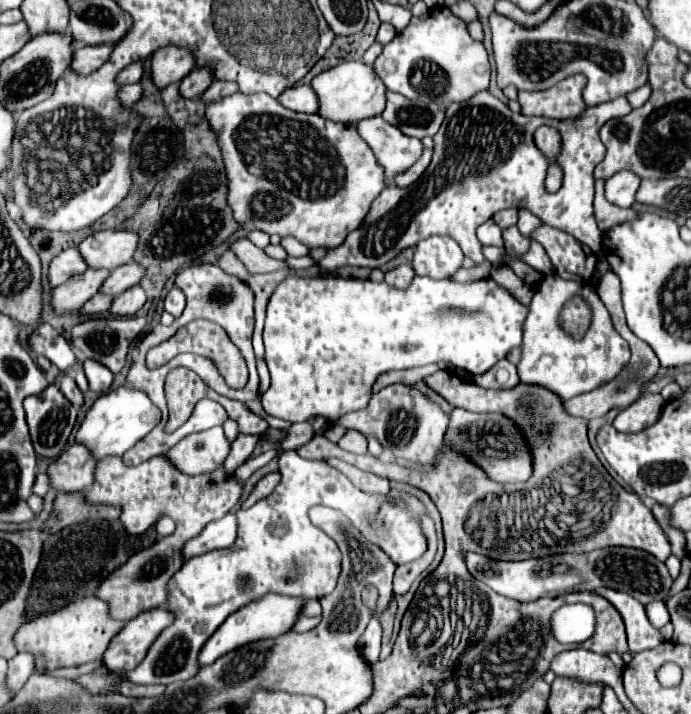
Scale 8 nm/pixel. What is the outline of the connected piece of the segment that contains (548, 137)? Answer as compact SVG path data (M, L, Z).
M540 127L540 129L534 133L534 141L536 141L538 149L540 149L546 157L554 159L554 157L558 155L560 135L558 135L556 129L552 129L552 127Z

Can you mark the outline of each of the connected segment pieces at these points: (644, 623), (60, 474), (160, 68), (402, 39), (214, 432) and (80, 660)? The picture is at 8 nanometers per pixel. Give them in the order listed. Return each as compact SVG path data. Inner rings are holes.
M602 587L596 593L602 595L604 599L608 599L622 615L624 625L626 625L630 653L638 653L638 651L652 649L656 645L660 645L662 635L658 629L654 629L650 625L646 613L644 613L644 605L640 601L636 601L634 597L630 597L626 593L618 593L614 589L608 589L608 587Z
M70 445L46 469L50 489L60 493L82 493L94 481L96 461L82 445Z
M168 45L152 55L150 77L158 89L164 89L170 83L182 81L194 69L194 65L194 55L188 49Z
M446 7L430 9L422 17L412 17L410 25L382 49L374 61L374 73L384 81L388 91L408 99L438 101L442 105L468 101L474 93L488 91L490 85L490 61L484 45L474 41L466 23Z
M212 427L200 433L186 435L164 457L172 465L178 465L180 473L202 475L202 473L212 473L218 465L222 465L230 449L232 445L226 439L224 429Z
M84 597L60 611L42 615L24 623L18 633L14 633L14 645L18 651L34 653L36 673L54 671L62 667L78 667L96 659L102 659L110 637L122 629L122 621L114 621L108 615L108 605L98 597Z

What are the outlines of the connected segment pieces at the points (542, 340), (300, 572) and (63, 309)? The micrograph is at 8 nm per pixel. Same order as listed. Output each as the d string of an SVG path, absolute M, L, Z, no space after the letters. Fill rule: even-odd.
M548 275L534 293L530 303L530 313L524 321L524 339L520 345L520 361L518 361L518 375L522 383L536 383L548 387L564 401L574 395L586 393L596 389L600 383L614 379L622 367L630 361L630 349L626 341L616 333L606 307L602 305L598 293L588 283L580 281L566 281L558 275ZM580 295L592 307L592 323L586 329L582 339L570 337L560 325L560 311L568 299Z
M298 453L280 455L280 475L280 485L266 499L258 501L248 511L236 511L238 537L232 547L192 557L184 561L182 569L178 569L174 577L170 577L170 585L166 585L166 591L170 593L166 609L174 613L174 623L156 637L144 661L128 673L104 673L102 669L92 671L80 675L76 679L78 683L88 687L92 693L102 693L116 691L114 685L120 675L126 675L132 683L140 685L170 685L174 681L190 679L200 669L196 657L202 645L224 623L224 619L240 607L268 593L292 597L304 595L306 599L328 595L336 587L342 555L336 541L310 523L308 507L312 505L328 505L340 509L344 515L350 515L350 519L358 519L362 535L384 549L396 565L414 561L426 551L426 537L418 523L418 515L426 513L426 509L416 497L396 489L392 489L388 497L362 493L338 469L328 467L324 461L302 459ZM392 497L402 497L408 503L408 513L392 507L388 503Z
M86 269L82 275L74 275L70 277L70 281L58 285L52 291L52 309L60 315L68 313L68 311L76 311L80 309L90 297L94 297L102 285L102 281L108 277L110 271L106 269Z

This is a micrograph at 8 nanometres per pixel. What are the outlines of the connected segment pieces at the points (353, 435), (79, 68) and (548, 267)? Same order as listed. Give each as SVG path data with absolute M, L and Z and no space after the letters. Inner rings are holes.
M348 429L344 433L344 437L338 441L338 445L344 449L344 451L350 451L350 453L366 453L366 441L364 441L364 435L356 429Z
M96 45L96 47L78 47L74 51L74 61L70 63L70 71L78 75L90 75L98 67L104 65L112 51L112 45Z
M532 239L532 244L530 244L530 251L524 255L524 261L526 261L528 265L532 265L534 269L546 273L546 275L554 271L554 267L552 267L552 263L550 263L544 247L542 247L538 241L534 241L534 239Z

